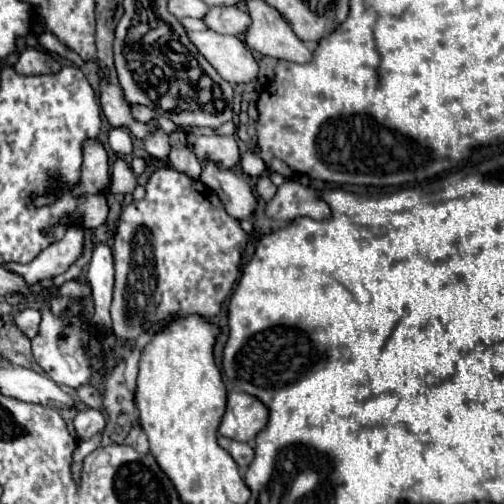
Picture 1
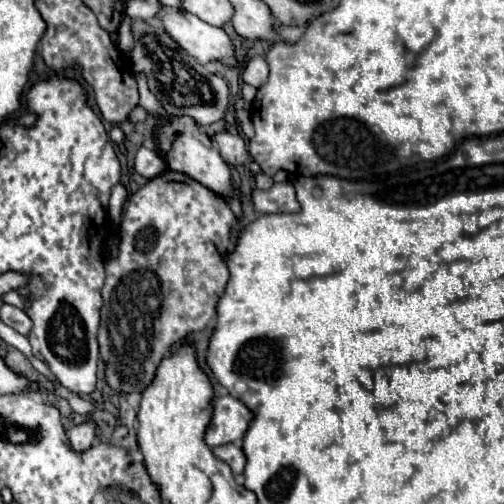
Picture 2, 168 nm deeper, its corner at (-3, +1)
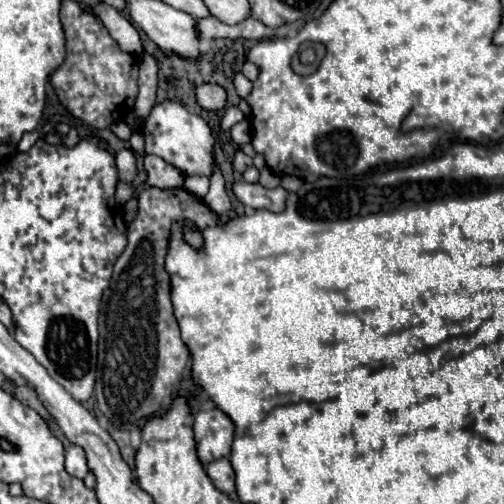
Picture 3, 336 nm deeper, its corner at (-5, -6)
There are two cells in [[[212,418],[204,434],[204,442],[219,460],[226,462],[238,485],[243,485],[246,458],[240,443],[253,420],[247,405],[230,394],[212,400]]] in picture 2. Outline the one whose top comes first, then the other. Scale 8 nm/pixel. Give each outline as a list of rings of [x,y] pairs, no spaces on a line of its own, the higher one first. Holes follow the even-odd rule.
[[[230,394],[216,396],[212,400],[212,418],[204,434],[204,442],[210,449],[224,444],[240,445],[253,420],[253,413],[247,405]]]
[[[234,443],[224,444],[212,449],[212,453],[214,453],[216,458],[223,460],[223,462],[230,466],[236,483],[243,485],[243,470],[246,465],[246,458],[242,447]]]

